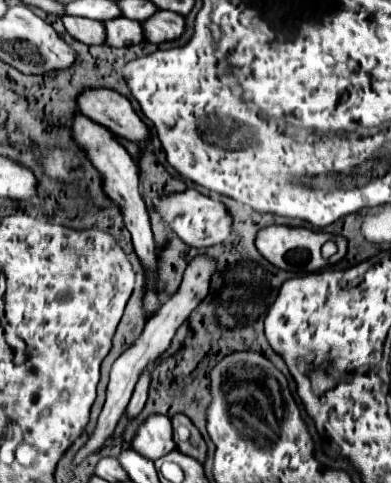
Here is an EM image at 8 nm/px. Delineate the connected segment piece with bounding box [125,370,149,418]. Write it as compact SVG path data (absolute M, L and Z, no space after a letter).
M145 370L145 372L141 374L141 380L139 380L137 386L135 386L135 392L133 392L133 396L131 396L131 402L127 404L127 410L125 410L127 418L139 416L139 412L143 410L145 400L147 400L147 390L149 390L149 370Z

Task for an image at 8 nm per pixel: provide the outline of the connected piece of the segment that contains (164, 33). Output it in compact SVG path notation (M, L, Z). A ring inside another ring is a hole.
M159 10L147 22L143 22L143 28L145 28L147 42L153 42L153 44L171 42L181 38L181 34L185 32L185 18L175 12Z

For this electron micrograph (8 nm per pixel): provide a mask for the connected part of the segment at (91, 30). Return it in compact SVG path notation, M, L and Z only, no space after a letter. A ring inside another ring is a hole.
M63 16L61 18L67 32L83 44L105 44L105 24L99 20L79 18L79 16Z

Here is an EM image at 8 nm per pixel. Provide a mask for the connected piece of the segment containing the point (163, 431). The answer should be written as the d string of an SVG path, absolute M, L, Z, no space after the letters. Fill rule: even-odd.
M161 414L149 416L133 440L133 450L137 450L141 456L145 456L151 462L173 452L175 448L177 444L173 442L171 420Z

